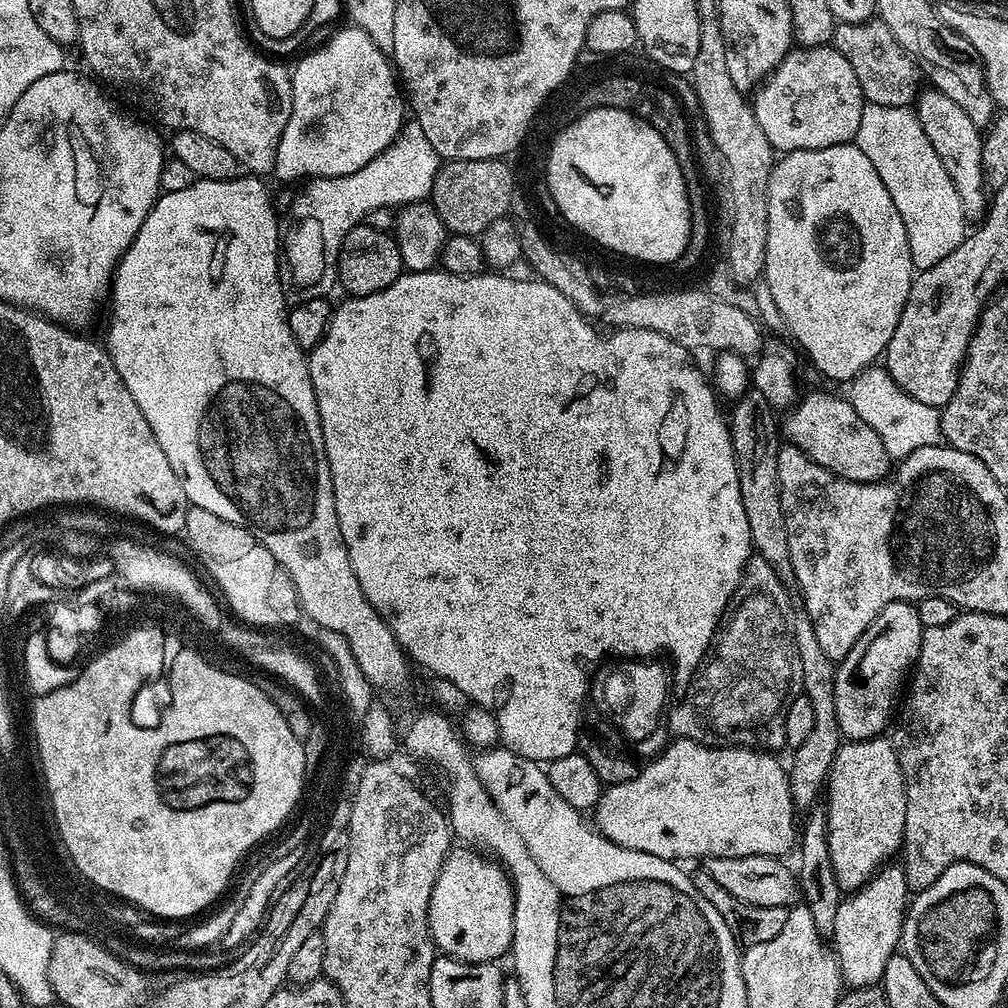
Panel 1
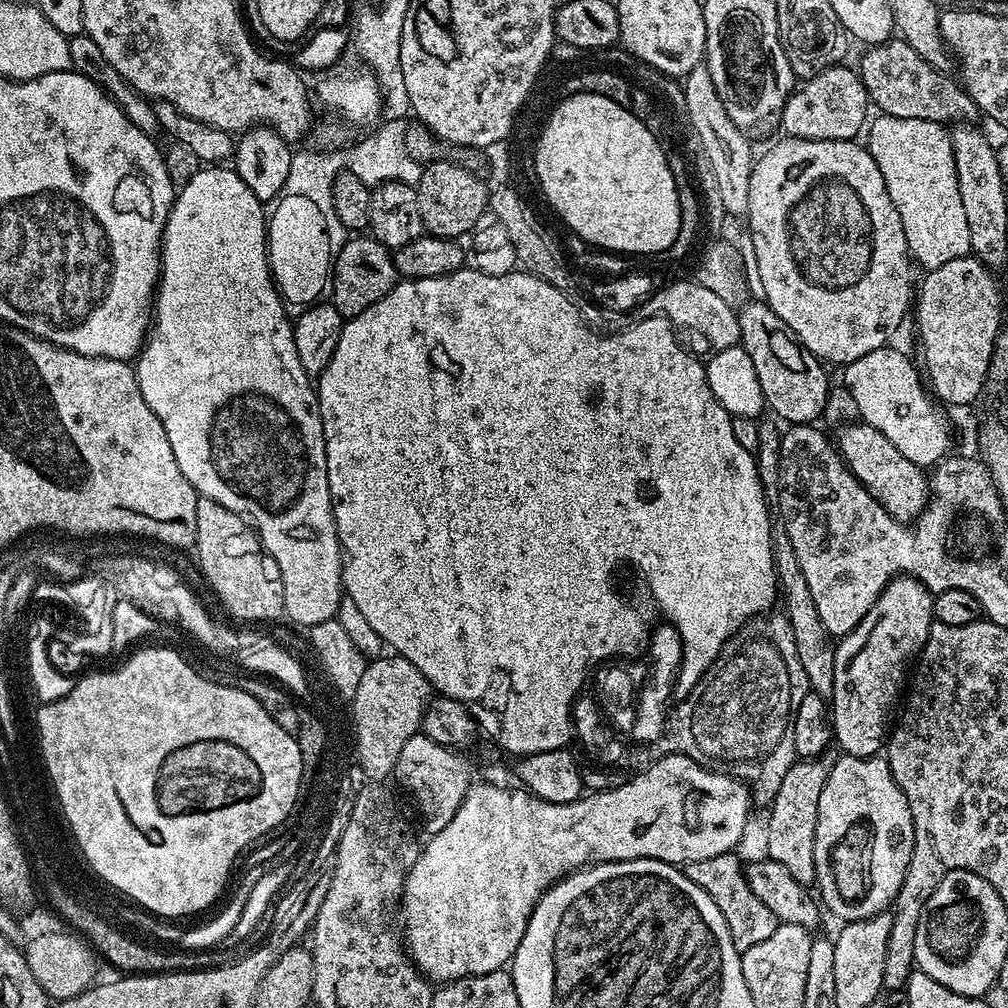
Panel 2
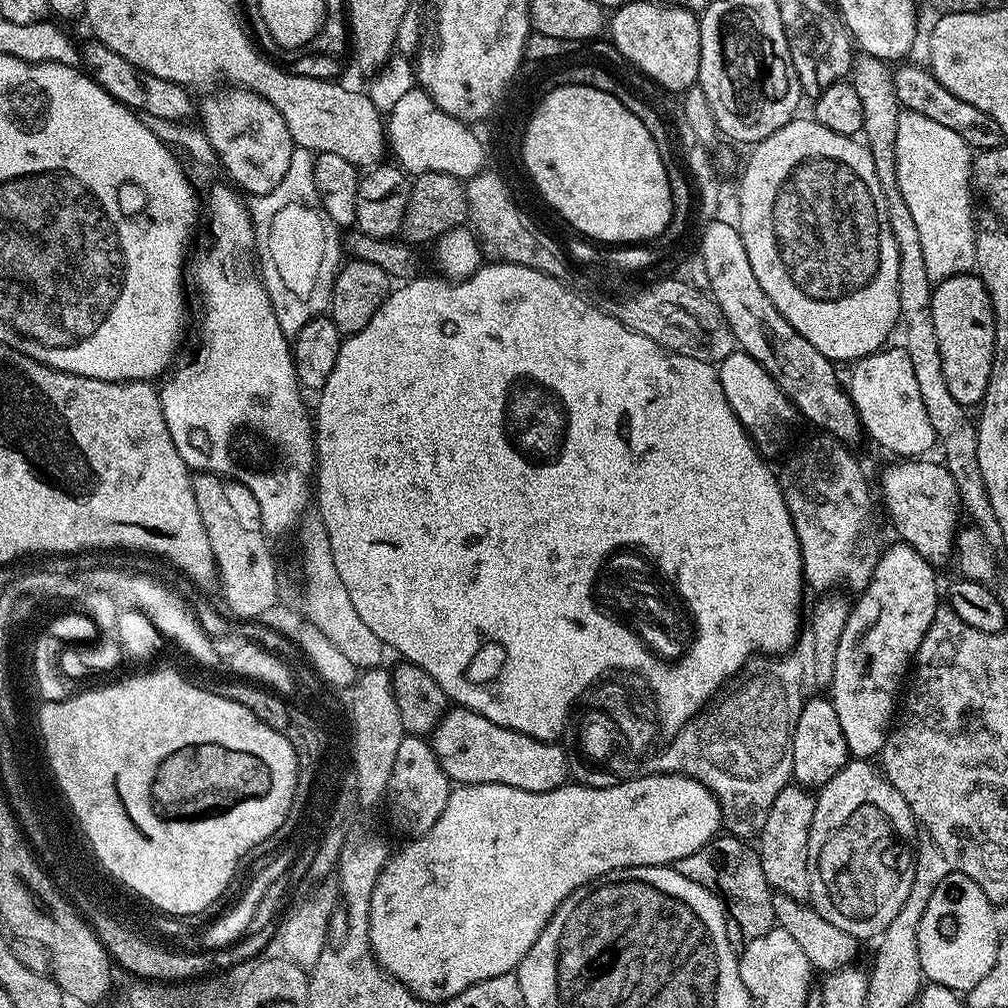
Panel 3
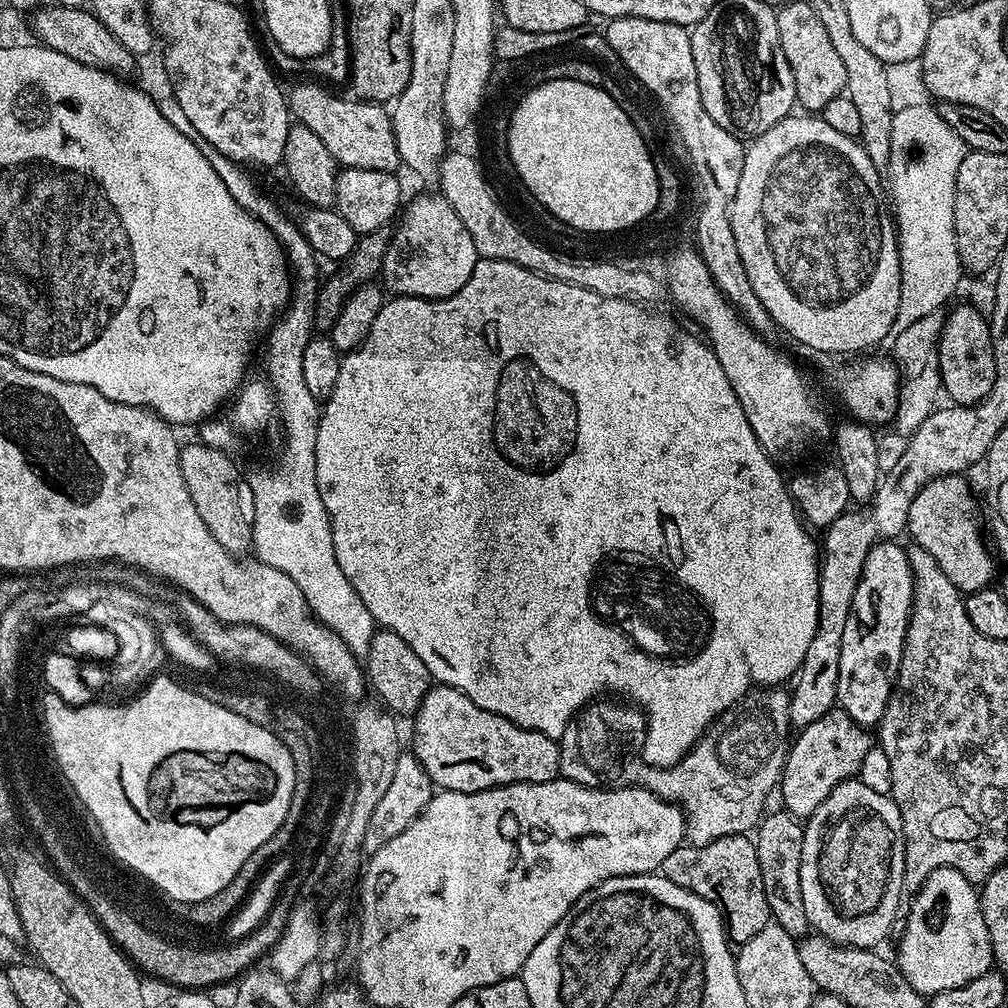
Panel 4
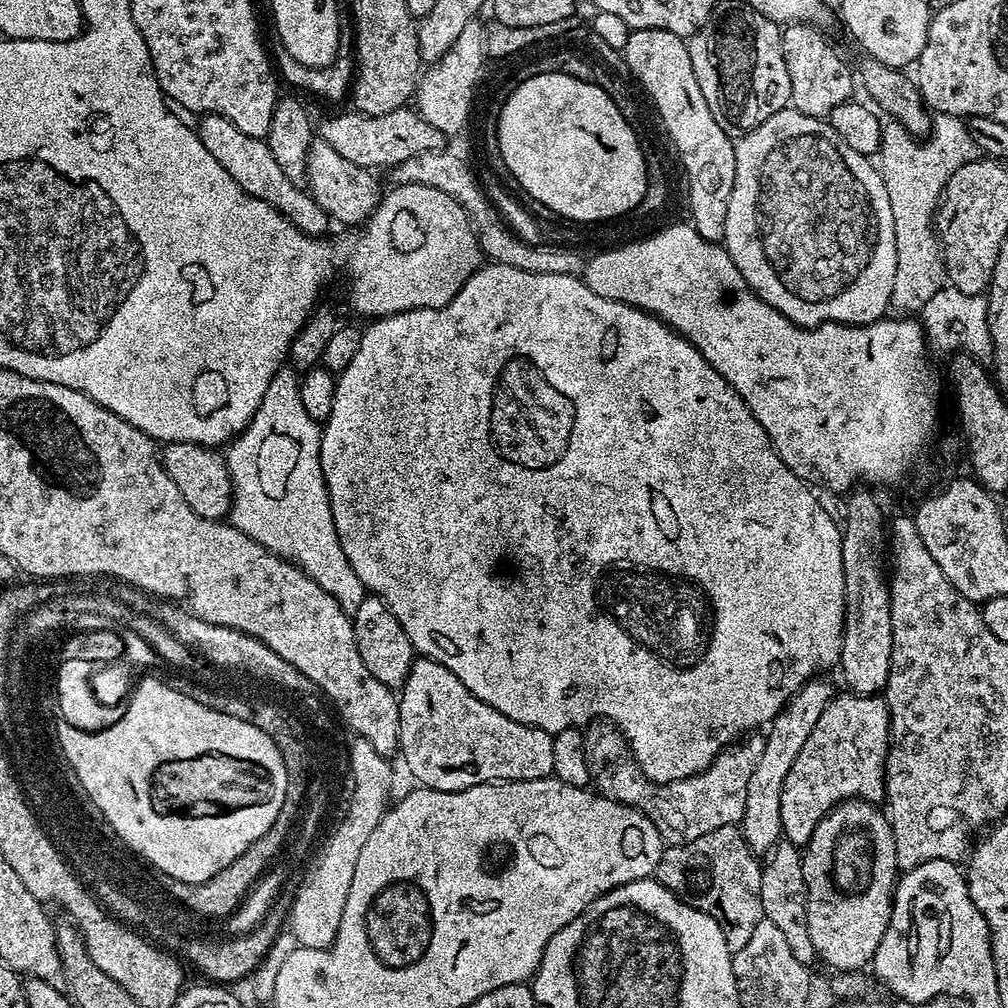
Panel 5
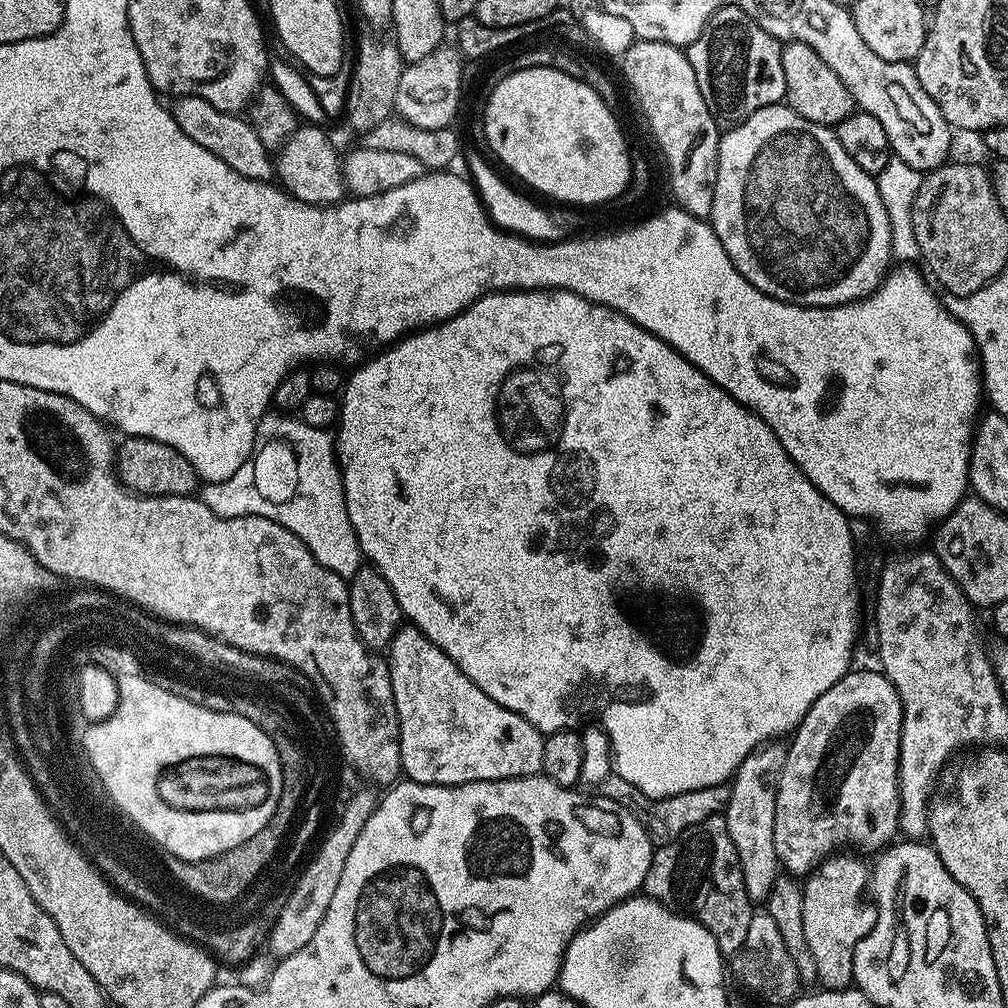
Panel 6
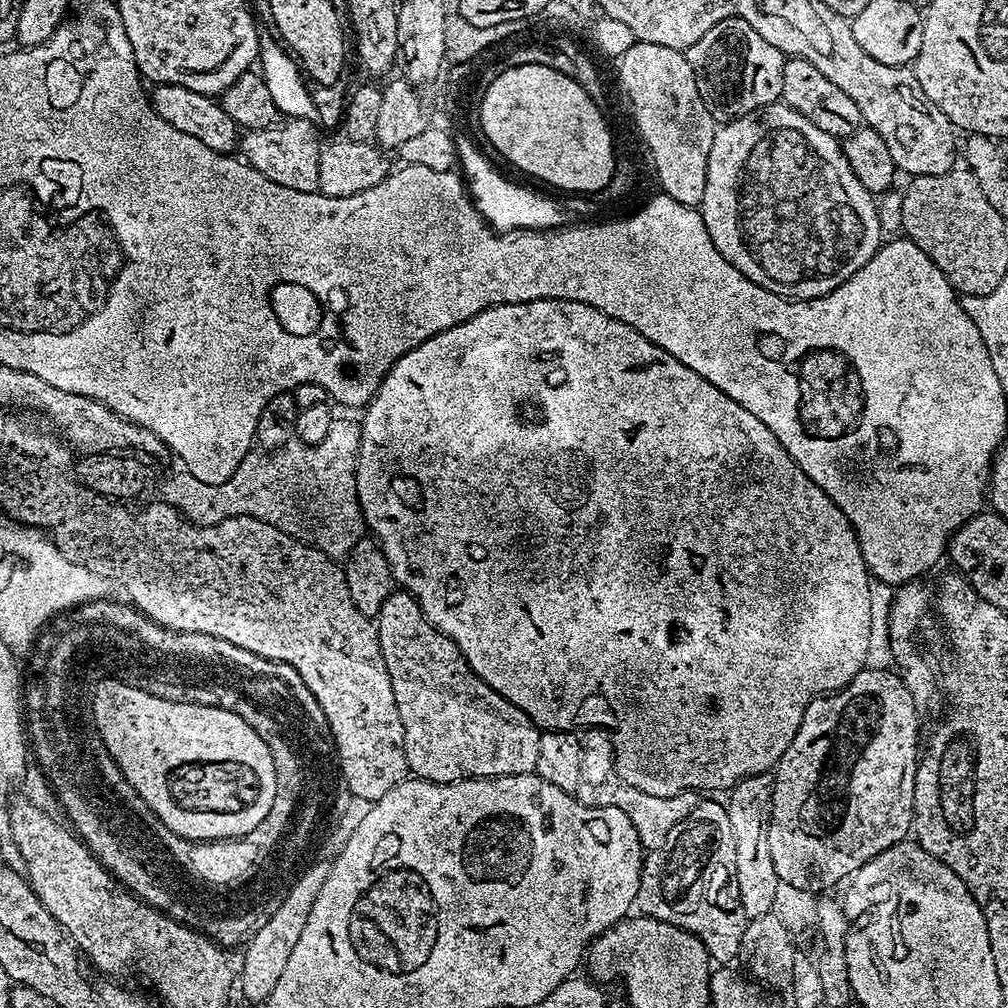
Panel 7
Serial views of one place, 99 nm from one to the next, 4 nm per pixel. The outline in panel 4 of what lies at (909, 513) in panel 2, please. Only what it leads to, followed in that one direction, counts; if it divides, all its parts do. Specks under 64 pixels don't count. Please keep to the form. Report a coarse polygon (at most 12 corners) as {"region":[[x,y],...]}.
{"region":[[963,475],[910,502],[906,532],[961,593],[987,588],[997,561]]}

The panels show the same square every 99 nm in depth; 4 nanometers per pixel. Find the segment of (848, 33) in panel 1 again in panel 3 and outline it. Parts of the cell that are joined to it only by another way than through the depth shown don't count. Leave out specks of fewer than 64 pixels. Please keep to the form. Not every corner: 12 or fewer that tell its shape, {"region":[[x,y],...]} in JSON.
{"region":[[927,67],[892,73],[901,109],[947,126],[973,150],[1006,142],[1002,126],[950,94]]}

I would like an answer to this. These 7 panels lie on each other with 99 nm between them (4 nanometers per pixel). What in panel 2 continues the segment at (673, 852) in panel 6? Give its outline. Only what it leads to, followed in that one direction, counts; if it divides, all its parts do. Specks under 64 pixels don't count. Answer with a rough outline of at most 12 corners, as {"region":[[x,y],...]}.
{"region":[[735,851],[683,865],[714,898],[737,952],[778,921],[750,890]]}

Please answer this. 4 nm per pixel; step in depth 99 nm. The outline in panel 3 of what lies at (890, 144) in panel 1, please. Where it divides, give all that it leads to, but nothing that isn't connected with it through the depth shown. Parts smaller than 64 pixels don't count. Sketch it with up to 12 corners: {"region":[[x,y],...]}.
{"region":[[901,111],[898,190],[933,282],[975,269],[974,152]]}

